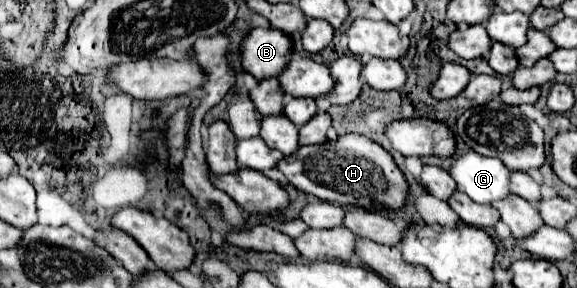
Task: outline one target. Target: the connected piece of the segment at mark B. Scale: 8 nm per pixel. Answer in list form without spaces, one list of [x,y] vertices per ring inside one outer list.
[[[253,29],[241,45],[245,69],[257,79],[271,79],[285,71],[291,59],[291,39],[277,29]]]

